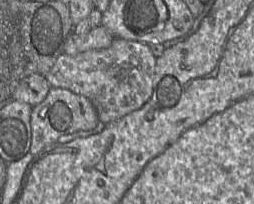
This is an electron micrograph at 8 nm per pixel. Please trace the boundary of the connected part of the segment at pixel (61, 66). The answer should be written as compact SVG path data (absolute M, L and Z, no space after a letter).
M114 38L108 48L59 56L45 76L51 87L68 89L89 99L107 125L140 109L151 97L156 59L148 44Z

